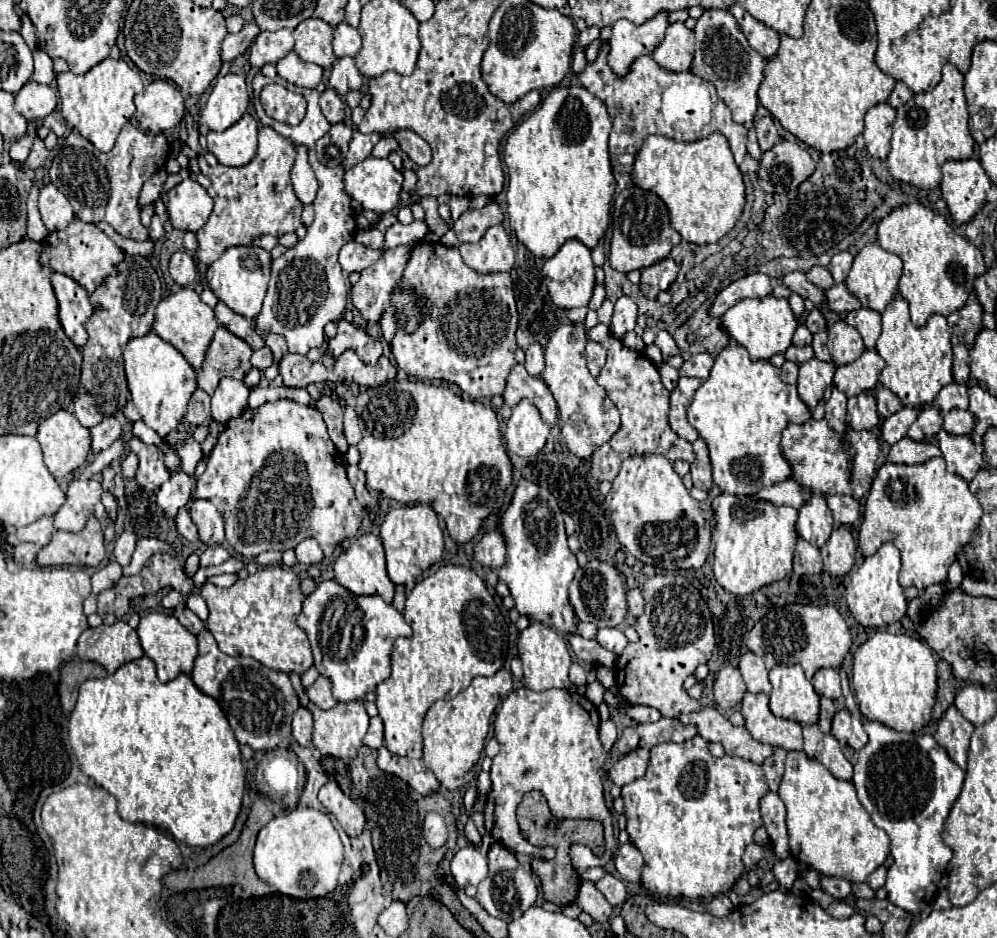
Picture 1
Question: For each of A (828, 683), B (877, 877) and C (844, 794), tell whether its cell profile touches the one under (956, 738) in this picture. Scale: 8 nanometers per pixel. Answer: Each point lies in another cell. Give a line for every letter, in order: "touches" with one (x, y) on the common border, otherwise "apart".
A: apart
B: apart
C: apart

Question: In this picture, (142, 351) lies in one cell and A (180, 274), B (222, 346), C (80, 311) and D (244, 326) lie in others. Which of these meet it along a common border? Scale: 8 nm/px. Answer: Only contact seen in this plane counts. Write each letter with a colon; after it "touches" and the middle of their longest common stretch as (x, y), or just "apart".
A: apart
B: touches (196, 378)
C: apart
D: apart

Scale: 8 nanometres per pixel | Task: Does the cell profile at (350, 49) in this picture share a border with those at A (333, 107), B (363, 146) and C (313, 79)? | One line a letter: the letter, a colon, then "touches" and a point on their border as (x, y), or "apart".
A: apart
B: apart
C: apart

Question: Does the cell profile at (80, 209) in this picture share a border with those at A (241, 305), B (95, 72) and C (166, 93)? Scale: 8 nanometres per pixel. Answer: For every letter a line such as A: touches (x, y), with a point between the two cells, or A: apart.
A: apart
B: touches (92, 142)
C: touches (148, 131)

